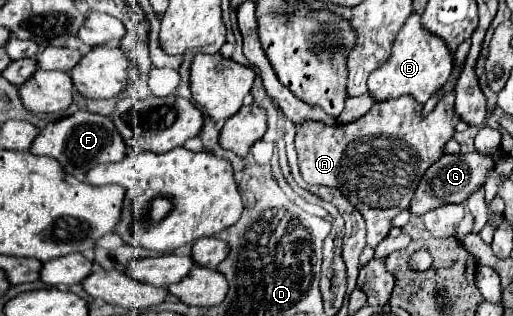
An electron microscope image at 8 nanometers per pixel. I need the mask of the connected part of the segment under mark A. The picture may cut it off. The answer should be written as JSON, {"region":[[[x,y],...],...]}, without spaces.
{"region":[[[455,93],[443,95],[443,99],[435,105],[435,109],[423,119],[421,117],[421,105],[409,97],[403,95],[399,99],[389,99],[383,103],[375,103],[363,117],[357,121],[343,125],[325,125],[325,123],[305,123],[297,129],[295,147],[299,153],[299,167],[303,171],[303,179],[311,185],[327,185],[337,187],[353,207],[361,211],[367,223],[367,245],[377,247],[391,229],[391,219],[409,207],[409,201],[413,199],[413,193],[417,189],[417,183],[421,181],[423,173],[429,165],[433,165],[443,155],[443,145],[453,137],[455,125],[459,123],[459,117],[453,111]]]}

